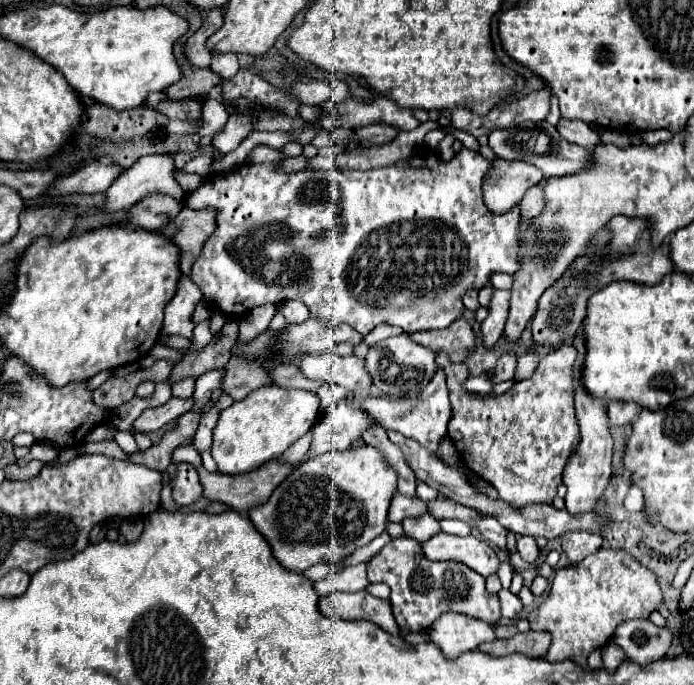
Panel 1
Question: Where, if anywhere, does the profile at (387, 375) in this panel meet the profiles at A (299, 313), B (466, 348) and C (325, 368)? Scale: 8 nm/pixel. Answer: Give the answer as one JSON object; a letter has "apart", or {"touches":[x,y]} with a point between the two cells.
{"A":"apart","B":{"touches":[420,344]},"C":{"touches":[368,374]}}

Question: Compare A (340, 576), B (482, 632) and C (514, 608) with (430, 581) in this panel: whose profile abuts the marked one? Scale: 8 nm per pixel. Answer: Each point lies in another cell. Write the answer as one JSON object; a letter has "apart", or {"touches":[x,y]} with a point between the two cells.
{"A":{"touches":[366,573]},"B":{"touches":[461,613]},"C":{"touches":[499,605]}}

